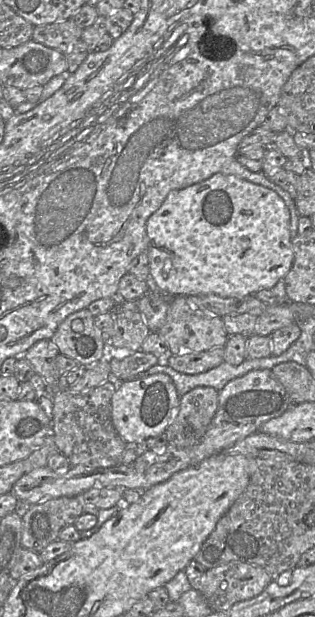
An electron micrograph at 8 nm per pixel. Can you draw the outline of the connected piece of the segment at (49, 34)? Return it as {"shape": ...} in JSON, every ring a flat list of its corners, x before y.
{"shape":[[72,19,34,26,32,39,62,54,68,51,82,36,83,29]]}

